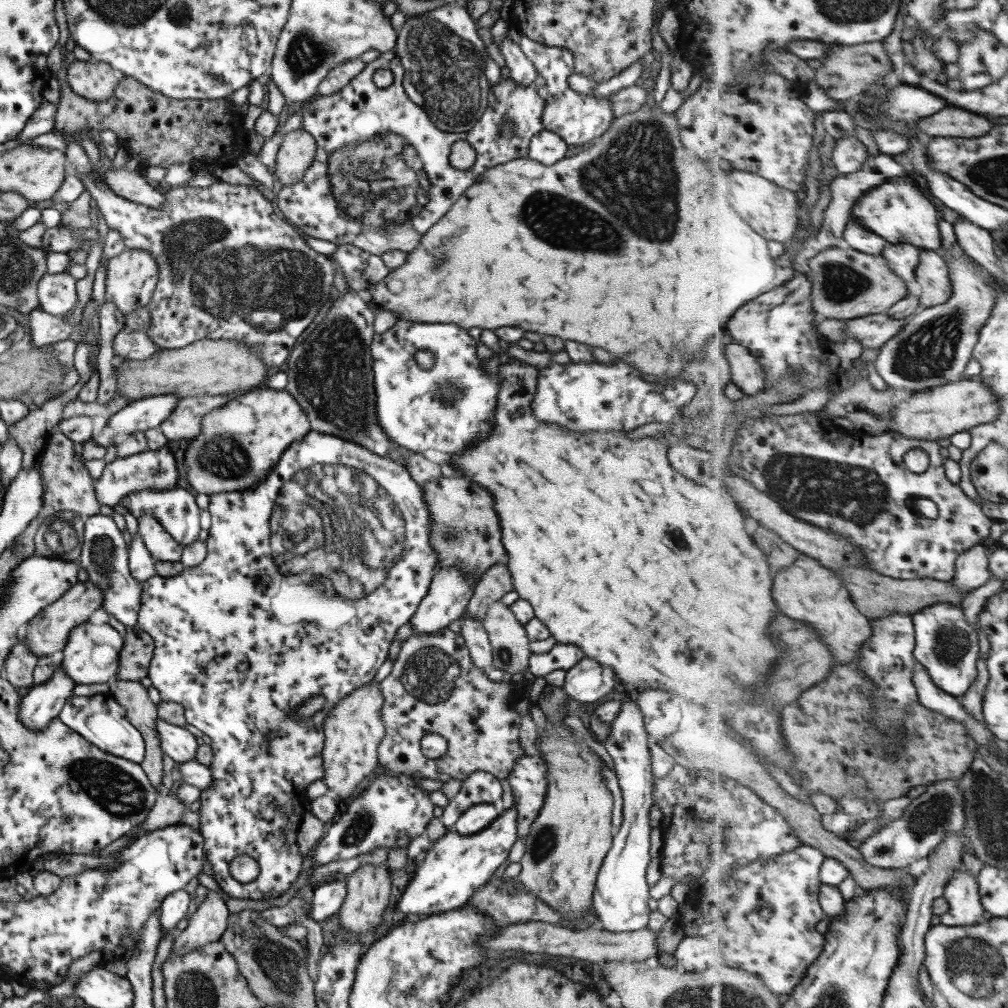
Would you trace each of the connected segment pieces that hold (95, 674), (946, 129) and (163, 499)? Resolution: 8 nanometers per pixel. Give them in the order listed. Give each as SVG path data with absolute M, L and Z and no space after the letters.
M88 620L69 631L65 646L59 652L63 672L74 684L97 684L114 678L119 667L118 656L124 637L107 623L92 624Z
M945 108L937 112L937 116L931 115L917 122L921 132L929 136L969 138L969 136L985 136L993 128L993 122L989 118L983 118L979 114L961 108Z
M177 486L163 491L139 490L121 497L120 502L121 506L127 508L135 519L143 516L143 514L149 514L151 518L155 518L163 527L163 530L171 535L171 538L181 546L197 539L197 534L200 530L199 508L195 505L194 497L191 493L181 487Z

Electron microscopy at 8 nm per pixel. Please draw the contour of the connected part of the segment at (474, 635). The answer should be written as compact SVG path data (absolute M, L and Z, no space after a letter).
M461 614L459 619L461 620L459 634L468 648L473 666L483 670L491 668L491 645L489 645L487 631L479 621L465 618L465 614Z

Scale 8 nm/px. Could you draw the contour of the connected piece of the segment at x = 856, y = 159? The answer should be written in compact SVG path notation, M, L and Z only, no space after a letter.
M848 137L837 140L833 150L833 165L839 175L848 175L859 172L869 160L867 146L857 140L856 137Z

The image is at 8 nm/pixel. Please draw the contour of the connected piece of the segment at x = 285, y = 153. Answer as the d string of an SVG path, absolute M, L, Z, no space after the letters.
M297 128L283 136L275 156L273 176L277 185L289 185L301 179L315 154L316 144L305 130Z

